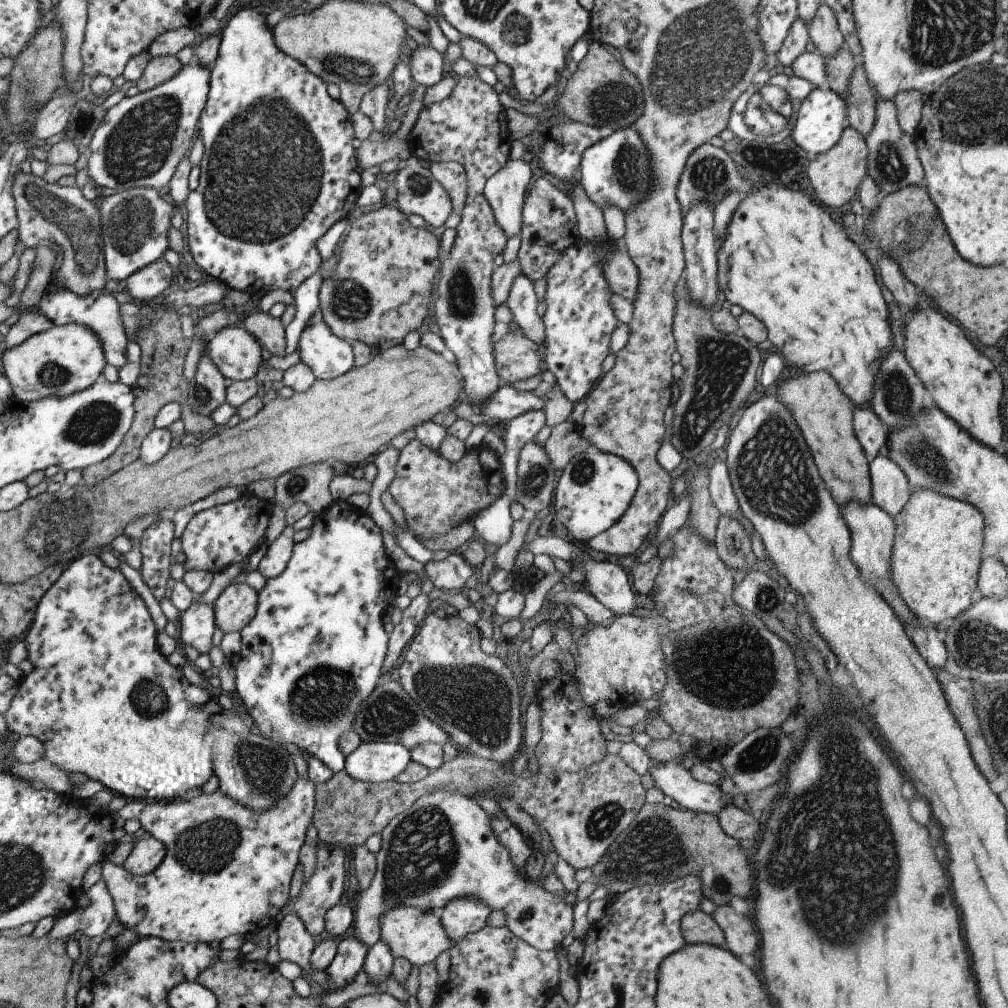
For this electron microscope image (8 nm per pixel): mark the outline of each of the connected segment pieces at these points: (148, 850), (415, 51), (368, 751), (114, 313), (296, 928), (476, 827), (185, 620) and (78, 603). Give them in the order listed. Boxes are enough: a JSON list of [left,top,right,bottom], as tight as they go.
[[121,837,165,876],[408,43,448,88],[344,742,409,784],[21,276,126,368],[276,910,327,988],[349,790,573,950],[176,601,215,655],[2,553,247,802]]

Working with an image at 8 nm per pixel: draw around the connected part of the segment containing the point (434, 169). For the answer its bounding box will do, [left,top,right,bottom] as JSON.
[429,162,466,229]

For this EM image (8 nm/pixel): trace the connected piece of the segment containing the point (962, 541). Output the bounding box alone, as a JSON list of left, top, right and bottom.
[889,486,983,625]

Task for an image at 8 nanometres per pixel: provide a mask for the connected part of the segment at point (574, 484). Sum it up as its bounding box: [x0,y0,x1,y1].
[553,447,637,545]

